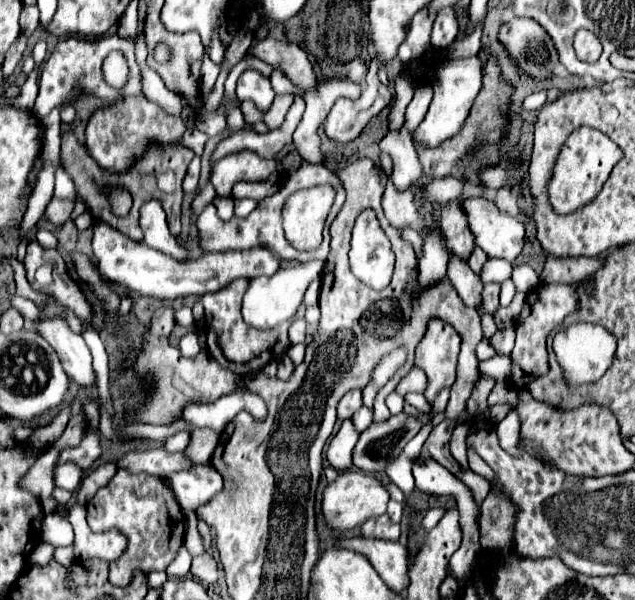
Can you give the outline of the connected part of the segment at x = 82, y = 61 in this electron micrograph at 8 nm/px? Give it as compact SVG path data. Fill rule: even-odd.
M103 36L99 40L79 40L79 38L67 38L61 40L55 50L51 52L49 60L43 64L41 70L41 82L39 82L39 96L33 108L33 114L43 120L57 104L65 102L67 98L75 98L79 92L93 92L101 98L107 98L109 102L115 102L121 96L127 94L139 94L141 92L141 74L139 68L135 64L135 54L133 54L133 42L121 40L119 36ZM111 52L123 52L123 56L127 58L127 66L129 66L129 78L123 90L115 90L111 84L107 84L105 76L103 76L103 60L111 54ZM77 86L81 86L81 90L77 90Z

